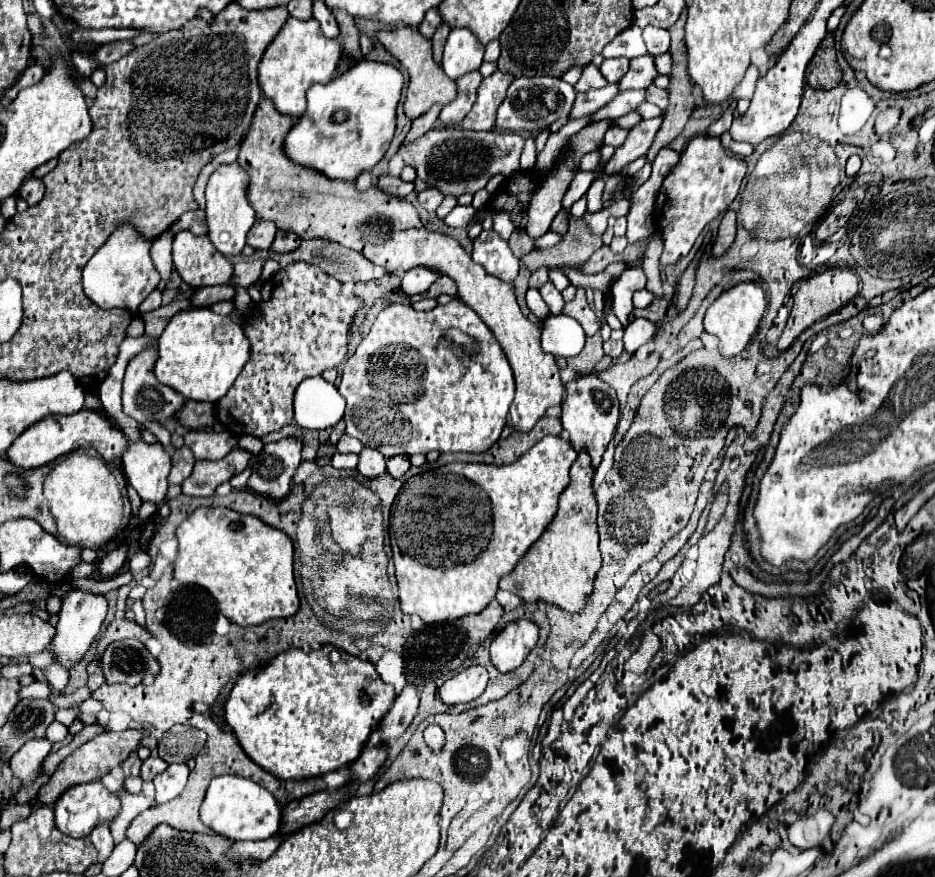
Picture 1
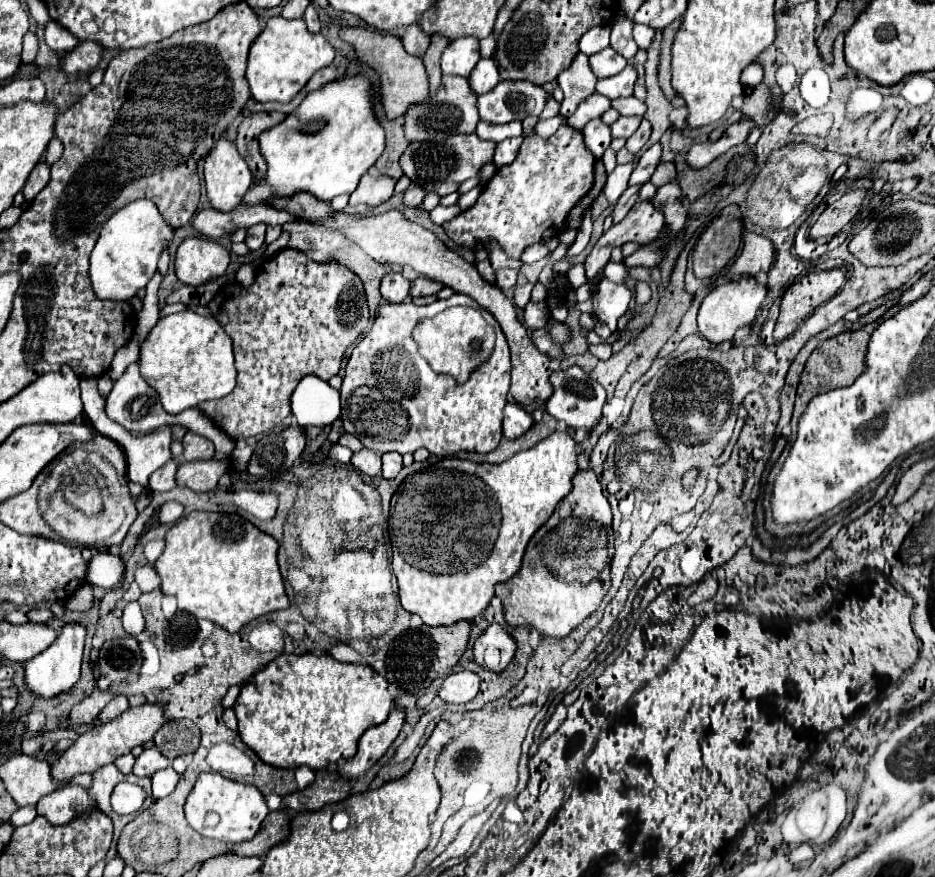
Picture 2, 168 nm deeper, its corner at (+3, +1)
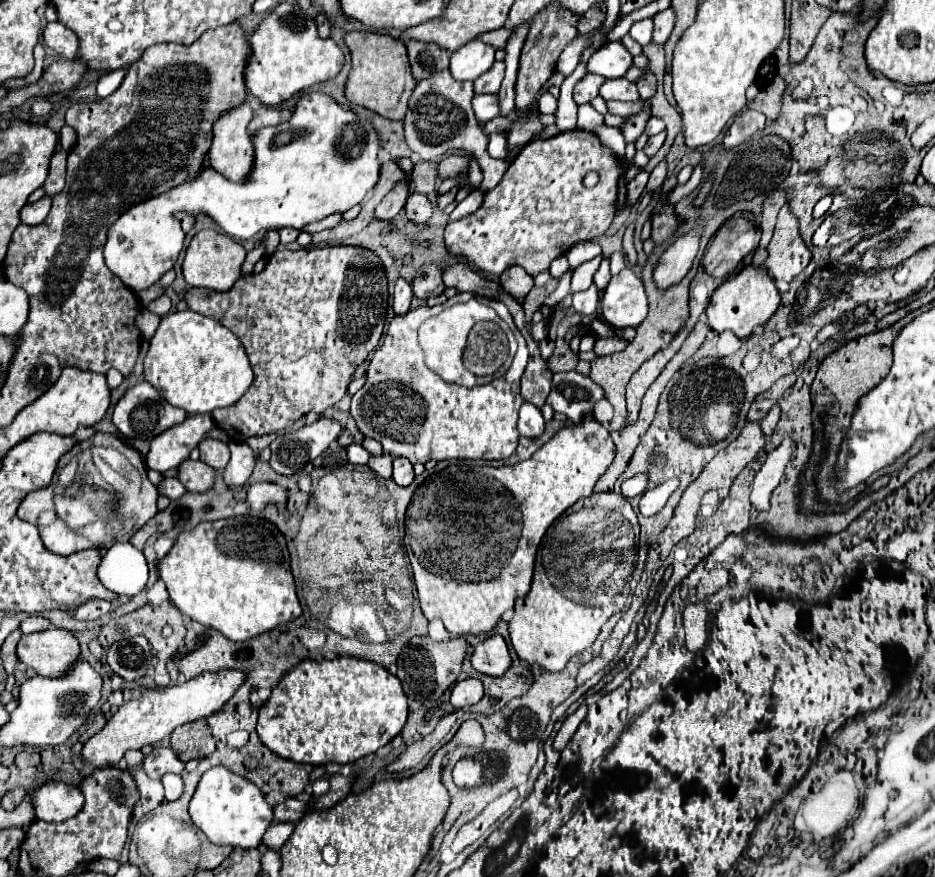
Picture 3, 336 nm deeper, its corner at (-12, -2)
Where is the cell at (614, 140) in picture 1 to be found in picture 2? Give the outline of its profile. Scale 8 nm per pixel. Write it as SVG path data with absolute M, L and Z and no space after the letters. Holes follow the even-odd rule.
M621 116L615 124L611 124L613 138L629 138L641 124L641 116Z

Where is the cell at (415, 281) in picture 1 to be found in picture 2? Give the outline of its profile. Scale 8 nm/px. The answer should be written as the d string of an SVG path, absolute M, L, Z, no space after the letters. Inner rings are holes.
M391 272L381 278L379 290L387 302L403 302L409 296L409 280L399 272Z

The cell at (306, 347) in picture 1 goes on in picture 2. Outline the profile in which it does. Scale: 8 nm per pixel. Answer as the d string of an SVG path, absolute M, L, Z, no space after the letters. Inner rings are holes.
M283 248L281 252L277 252L277 256L269 258L257 270L251 286L245 288L239 282L229 282L221 286L207 308L233 340L237 386L229 396L221 400L199 404L199 410L209 416L217 424L217 428L221 428L231 440L257 436L279 426L283 418L291 414L289 396L293 394L293 388L299 384L299 380L309 374L315 374L321 380L329 380L331 376L335 376L339 372L345 350L359 336L363 336L369 326L369 310L359 276L337 260L321 264L309 260L295 248Z

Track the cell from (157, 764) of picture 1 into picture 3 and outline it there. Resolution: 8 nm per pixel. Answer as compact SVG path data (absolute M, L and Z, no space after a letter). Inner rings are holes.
M154 747L152 753L144 757L142 767L150 779L162 779L166 773L182 773L184 763L170 747Z

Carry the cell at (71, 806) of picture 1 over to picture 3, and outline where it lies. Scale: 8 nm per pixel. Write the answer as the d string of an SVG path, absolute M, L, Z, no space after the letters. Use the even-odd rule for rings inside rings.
M52 781L42 785L34 793L36 817L42 821L66 821L78 815L84 807L84 795L76 785L66 785L64 781Z

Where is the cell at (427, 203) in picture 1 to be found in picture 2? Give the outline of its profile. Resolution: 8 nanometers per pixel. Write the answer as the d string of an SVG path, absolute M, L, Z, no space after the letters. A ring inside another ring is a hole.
M407 188L403 194L403 204L409 208L417 208L423 202L425 190L423 188Z

